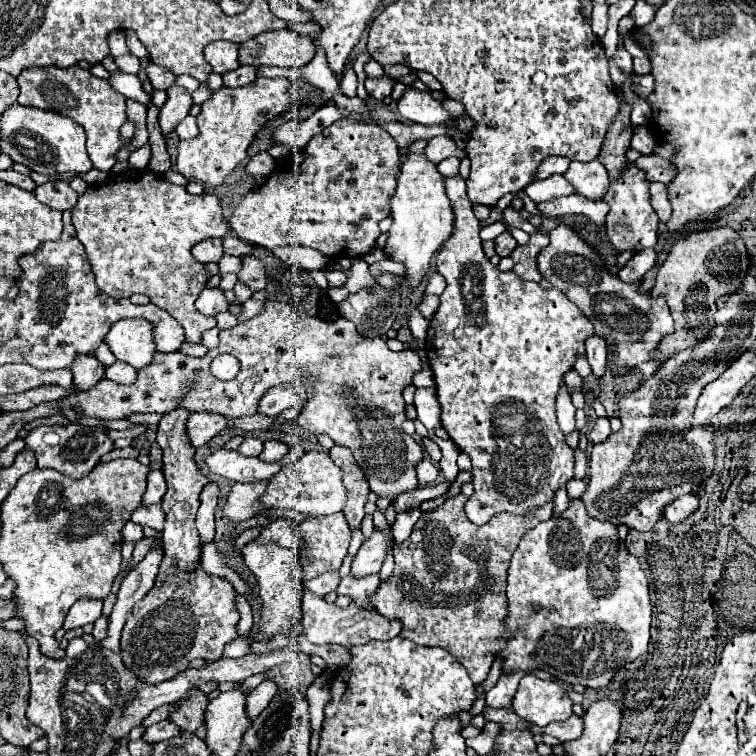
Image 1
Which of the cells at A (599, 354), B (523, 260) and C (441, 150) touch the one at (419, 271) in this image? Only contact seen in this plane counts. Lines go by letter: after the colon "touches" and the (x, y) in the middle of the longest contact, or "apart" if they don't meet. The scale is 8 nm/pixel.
A: apart
B: apart
C: touches (426, 154)

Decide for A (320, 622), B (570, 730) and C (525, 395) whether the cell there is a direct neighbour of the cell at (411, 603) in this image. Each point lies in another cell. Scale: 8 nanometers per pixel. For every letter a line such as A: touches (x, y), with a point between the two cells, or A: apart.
A: touches (390, 619)
B: apart
C: touches (499, 513)

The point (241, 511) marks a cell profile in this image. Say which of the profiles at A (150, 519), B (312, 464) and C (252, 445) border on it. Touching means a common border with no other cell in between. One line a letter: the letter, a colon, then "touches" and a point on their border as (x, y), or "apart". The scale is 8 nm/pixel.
A: apart
B: touches (261, 494)
C: apart

